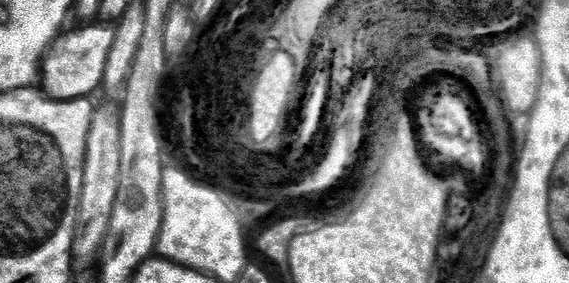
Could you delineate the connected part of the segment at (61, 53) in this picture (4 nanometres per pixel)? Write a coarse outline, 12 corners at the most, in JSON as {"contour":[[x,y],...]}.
{"contour":[[86,24],[56,39],[41,62],[56,101],[105,81],[115,31]]}

